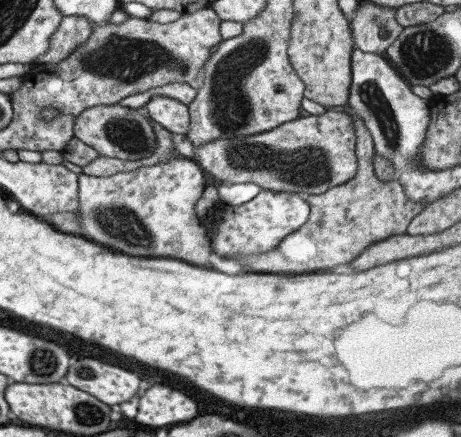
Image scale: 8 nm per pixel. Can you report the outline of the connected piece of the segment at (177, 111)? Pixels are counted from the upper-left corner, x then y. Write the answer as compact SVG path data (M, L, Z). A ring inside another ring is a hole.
M154 96L144 104L143 110L152 123L160 124L168 132L184 136L188 133L186 105L164 96Z

